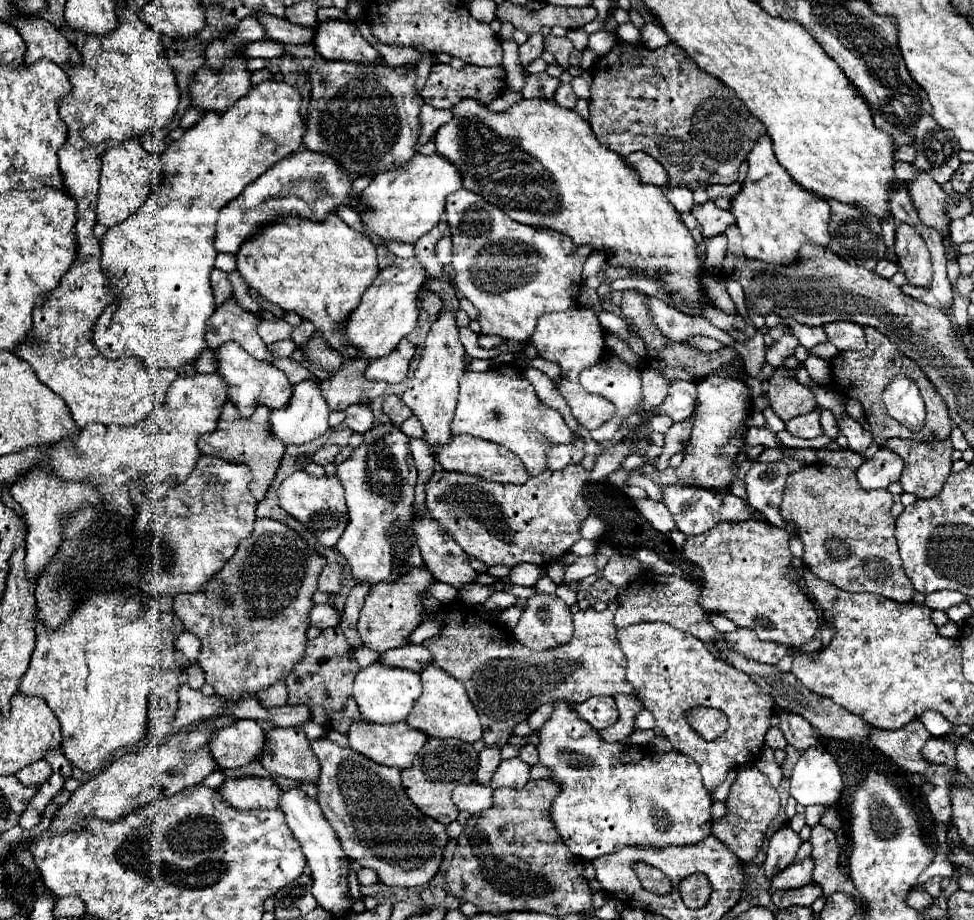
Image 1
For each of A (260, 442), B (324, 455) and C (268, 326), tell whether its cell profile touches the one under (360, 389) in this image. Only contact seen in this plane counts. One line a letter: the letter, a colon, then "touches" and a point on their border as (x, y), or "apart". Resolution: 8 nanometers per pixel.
A: apart
B: apart
C: apart

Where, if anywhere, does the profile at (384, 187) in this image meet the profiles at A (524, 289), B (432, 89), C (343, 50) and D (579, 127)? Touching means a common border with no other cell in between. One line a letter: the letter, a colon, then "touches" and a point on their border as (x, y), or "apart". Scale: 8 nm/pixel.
A: touches (445, 201)
B: apart
C: apart
D: touches (452, 165)

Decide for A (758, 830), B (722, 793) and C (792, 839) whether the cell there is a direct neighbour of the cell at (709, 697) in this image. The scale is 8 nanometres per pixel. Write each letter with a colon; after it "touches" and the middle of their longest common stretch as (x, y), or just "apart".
A: touches (745, 765)
B: touches (724, 780)
C: apart

